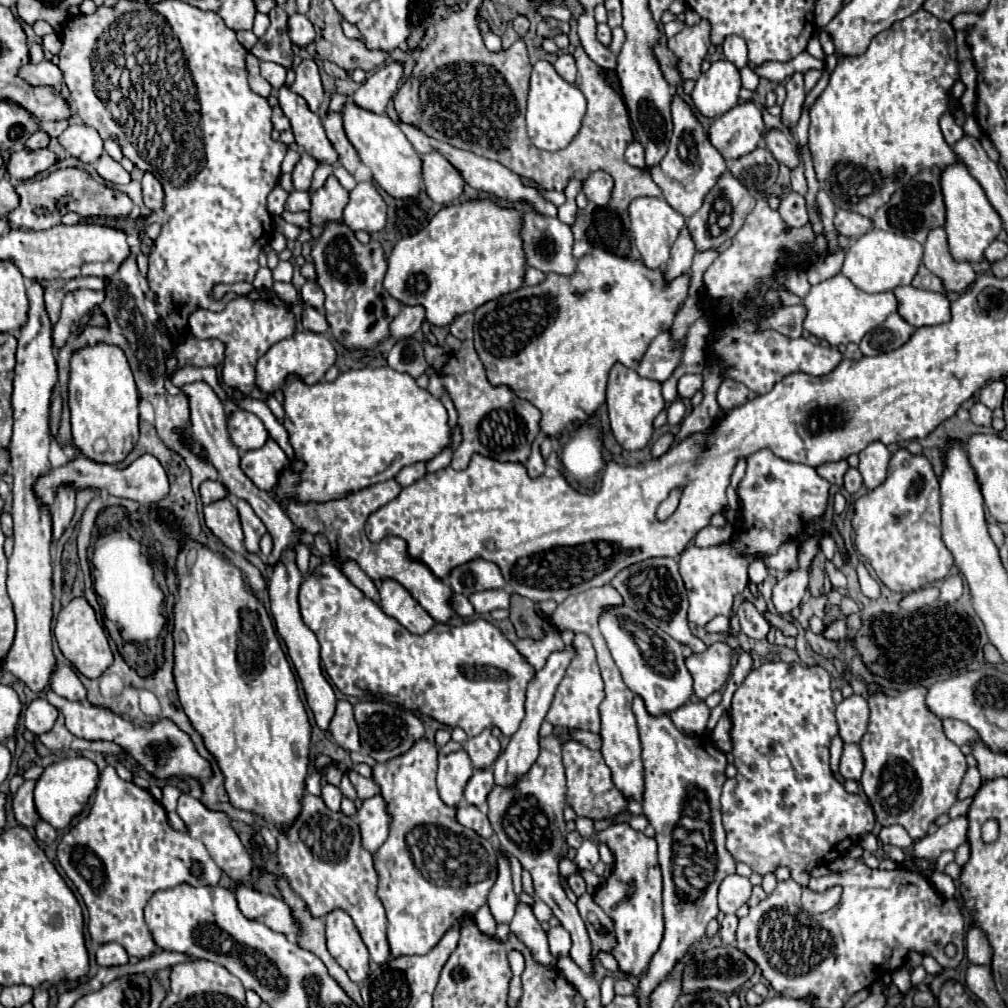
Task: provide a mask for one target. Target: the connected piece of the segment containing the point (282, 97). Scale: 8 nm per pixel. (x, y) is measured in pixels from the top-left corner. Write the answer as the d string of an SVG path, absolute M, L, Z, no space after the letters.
M288 86L280 88L278 100L280 100L282 112L288 116L290 124L292 124L296 144L304 152L308 152L316 162L336 164L338 152L334 150L332 142L326 138L320 116L308 108L306 100L302 96L294 94Z

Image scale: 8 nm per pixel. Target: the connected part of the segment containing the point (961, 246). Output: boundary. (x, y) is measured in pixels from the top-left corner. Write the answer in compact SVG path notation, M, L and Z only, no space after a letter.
M954 164L944 168L942 172L942 194L946 204L946 234L950 244L950 254L958 262L982 262L984 250L996 240L996 236L1002 230L1002 220L998 212L988 202L982 186L970 176L968 168L964 164Z

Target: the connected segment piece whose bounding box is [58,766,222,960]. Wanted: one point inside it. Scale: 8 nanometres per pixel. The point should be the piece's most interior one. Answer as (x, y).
(124, 850)

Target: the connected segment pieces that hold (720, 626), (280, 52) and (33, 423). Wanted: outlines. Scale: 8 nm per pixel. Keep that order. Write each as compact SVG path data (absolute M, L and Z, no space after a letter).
M716 616L714 620L710 620L706 626L704 626L704 630L706 632L728 632L728 628L730 628L730 620L726 618L726 616Z
M270 10L268 18L270 26L266 34L260 38L260 42L256 42L256 46L250 52L258 60L268 60L290 70L294 62L294 52L292 52L292 42L288 38L288 26L286 26L288 16L284 10Z
M34 282L28 288L28 320L18 332L18 352L14 368L14 390L12 390L12 416L14 432L10 440L10 466L13 476L13 518L14 546L8 558L8 594L14 604L16 614L16 636L14 644L2 660L2 668L8 668L18 680L22 680L30 690L44 692L50 684L50 676L56 666L52 654L52 524L50 510L34 498L34 480L50 470L48 448L50 448L50 400L52 390L58 382L54 348L52 348L52 326L44 308L44 288Z

